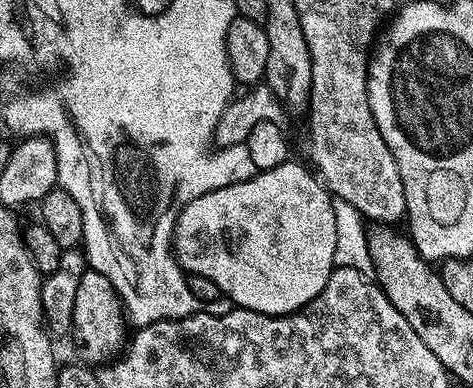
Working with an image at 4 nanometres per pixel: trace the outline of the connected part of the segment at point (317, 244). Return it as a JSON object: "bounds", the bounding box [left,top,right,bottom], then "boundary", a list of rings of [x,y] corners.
{"bounds":[173,159,339,317],"boundary":[[[290,159],[274,169],[254,172],[246,177],[243,183],[219,187],[219,191],[209,191],[207,195],[201,195],[199,199],[185,205],[183,211],[177,217],[177,226],[173,232],[173,251],[177,255],[177,262],[186,274],[203,275],[203,279],[211,279],[211,283],[215,283],[215,287],[219,287],[221,294],[228,297],[238,309],[259,311],[263,315],[271,315],[272,317],[291,315],[308,306],[322,293],[327,279],[330,278],[336,266],[334,257],[335,247],[338,245],[338,228],[335,219],[339,215],[335,210],[334,198],[308,166],[305,168],[295,161]]]}

